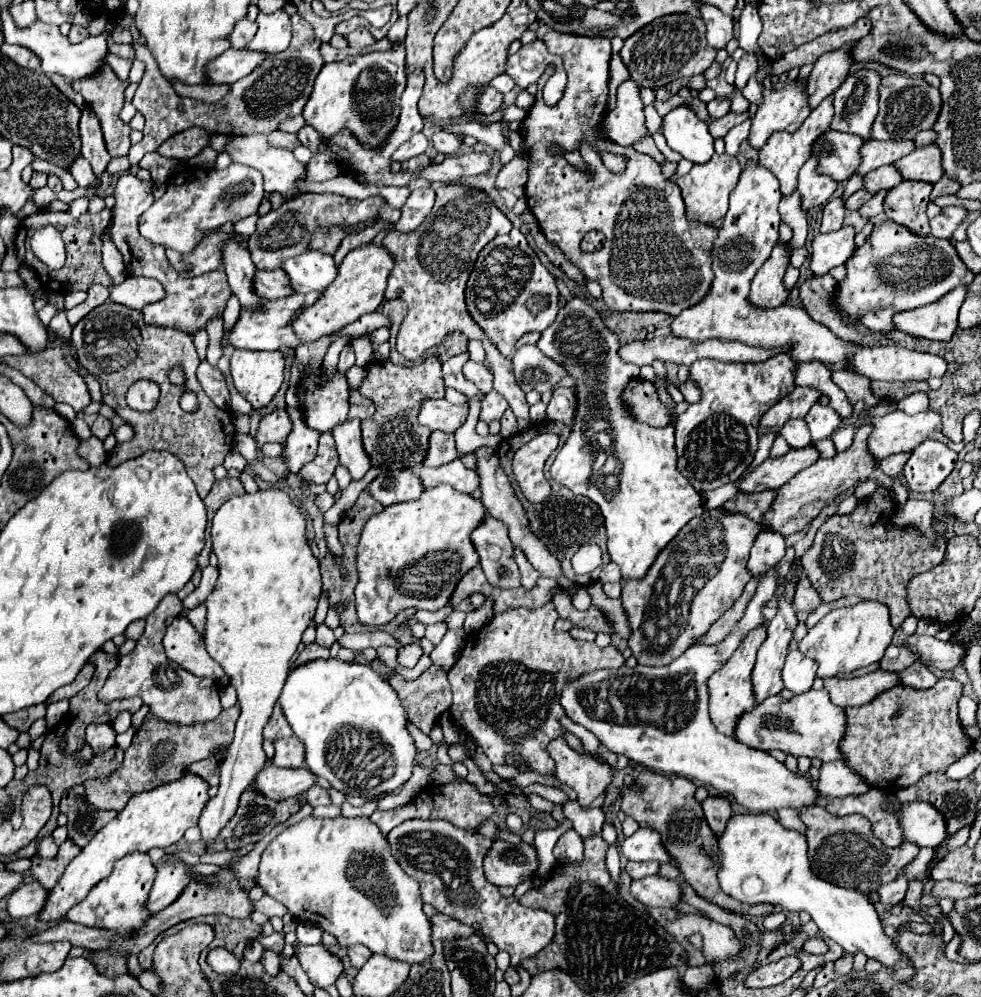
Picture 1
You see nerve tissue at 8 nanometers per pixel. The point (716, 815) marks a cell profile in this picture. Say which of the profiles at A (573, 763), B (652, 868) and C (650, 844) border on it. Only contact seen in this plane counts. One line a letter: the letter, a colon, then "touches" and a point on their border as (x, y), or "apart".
A: apart
B: apart
C: apart

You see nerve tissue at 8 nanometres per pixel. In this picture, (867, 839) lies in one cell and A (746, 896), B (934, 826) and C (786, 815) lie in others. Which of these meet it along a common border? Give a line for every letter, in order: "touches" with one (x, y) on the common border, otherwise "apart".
A: touches (822, 878)
B: touches (911, 843)
C: touches (801, 822)

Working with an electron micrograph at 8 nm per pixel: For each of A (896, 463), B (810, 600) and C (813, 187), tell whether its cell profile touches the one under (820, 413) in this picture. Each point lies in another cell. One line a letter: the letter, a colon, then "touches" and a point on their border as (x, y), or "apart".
A: apart
B: apart
C: apart

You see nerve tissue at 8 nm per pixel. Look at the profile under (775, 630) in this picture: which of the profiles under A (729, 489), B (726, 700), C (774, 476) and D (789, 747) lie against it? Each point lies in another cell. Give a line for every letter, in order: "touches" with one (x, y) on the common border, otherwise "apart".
A: apart
B: touches (753, 665)
C: apart
D: touches (766, 698)

